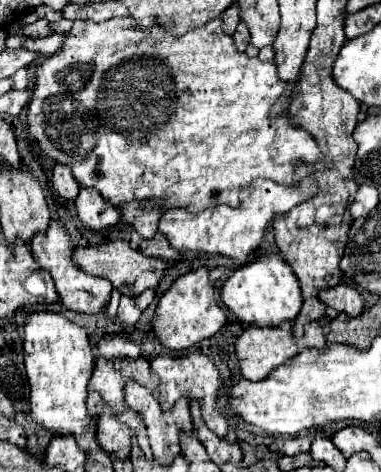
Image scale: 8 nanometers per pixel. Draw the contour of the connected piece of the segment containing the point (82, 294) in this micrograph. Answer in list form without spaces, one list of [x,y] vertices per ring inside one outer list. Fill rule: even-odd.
[[[51,220],[51,226],[47,228],[47,234],[37,234],[31,242],[31,252],[35,256],[35,260],[39,262],[39,266],[43,270],[47,270],[53,280],[55,280],[55,288],[61,296],[61,304],[69,310],[81,312],[81,314],[97,314],[103,306],[109,304],[111,300],[111,282],[105,278],[97,278],[97,276],[89,276],[83,270],[79,270],[73,260],[71,260],[71,236],[63,230],[63,226],[57,220]]]

